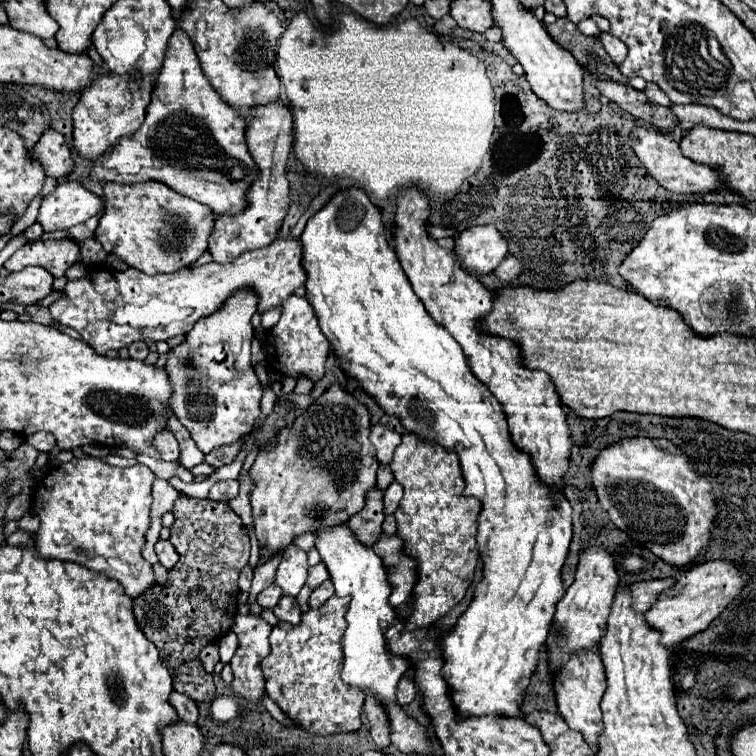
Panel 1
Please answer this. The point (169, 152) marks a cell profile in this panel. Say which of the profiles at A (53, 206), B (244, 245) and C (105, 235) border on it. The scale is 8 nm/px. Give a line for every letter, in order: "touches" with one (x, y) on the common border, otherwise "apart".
A: apart
B: touches (252, 181)
C: touches (181, 194)

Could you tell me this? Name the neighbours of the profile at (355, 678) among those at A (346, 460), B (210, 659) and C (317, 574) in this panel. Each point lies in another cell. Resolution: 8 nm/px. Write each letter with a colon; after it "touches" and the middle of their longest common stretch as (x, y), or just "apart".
A: touches (329, 525)
B: apart
C: touches (326, 569)

